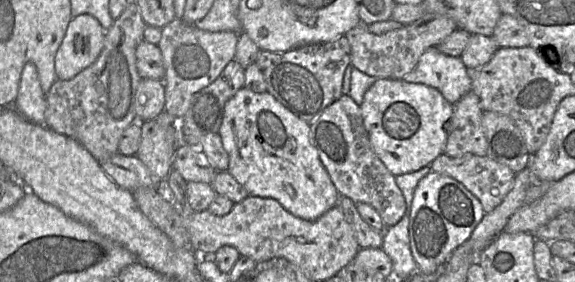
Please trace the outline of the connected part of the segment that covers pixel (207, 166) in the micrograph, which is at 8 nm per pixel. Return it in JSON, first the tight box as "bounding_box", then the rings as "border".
{"bounding_box":[172,144,217,184],"border":[[[180,144],[172,163],[186,182],[203,182],[211,184],[217,171],[201,151],[188,144]]]}

